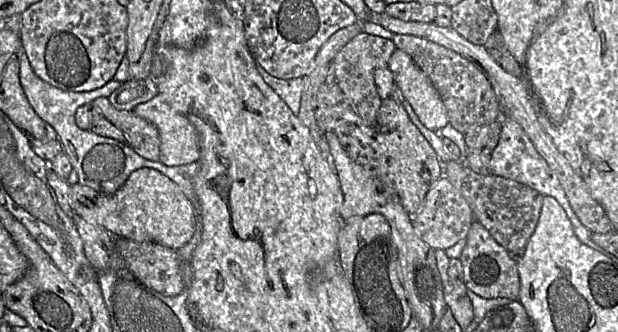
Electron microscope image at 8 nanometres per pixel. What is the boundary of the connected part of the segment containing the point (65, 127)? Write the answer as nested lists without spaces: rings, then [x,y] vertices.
[[[23,49],[18,54],[18,58],[20,83],[25,95],[36,113],[56,130],[58,139],[63,145],[63,152],[68,156],[73,169],[78,173],[78,183],[89,186],[103,194],[114,194],[124,185],[133,171],[143,167],[152,168],[163,173],[179,186],[193,204],[198,217],[198,203],[194,189],[194,180],[199,170],[197,161],[180,166],[167,166],[160,161],[151,161],[140,156],[127,143],[98,135],[90,130],[83,130],[77,126],[75,113],[80,106],[90,104],[100,96],[109,97],[121,86],[122,82],[114,78],[104,86],[92,91],[65,91],[42,80],[34,72]]]

